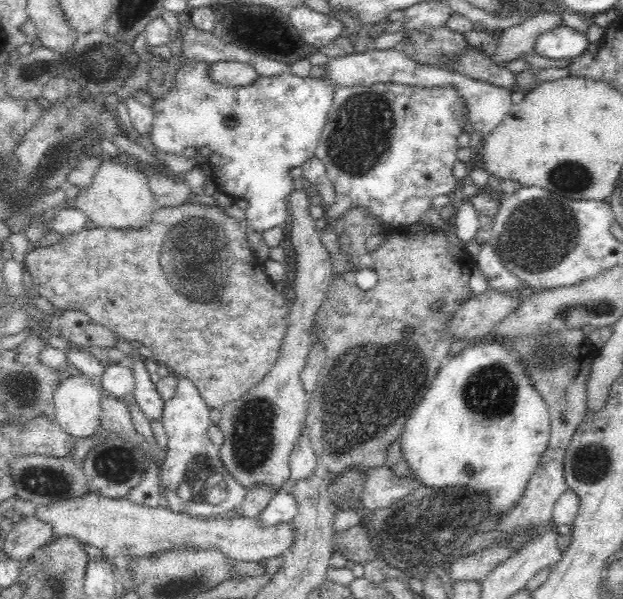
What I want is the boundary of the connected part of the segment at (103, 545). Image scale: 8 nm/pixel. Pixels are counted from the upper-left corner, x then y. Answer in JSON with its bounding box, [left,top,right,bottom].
[34,492,293,571]

